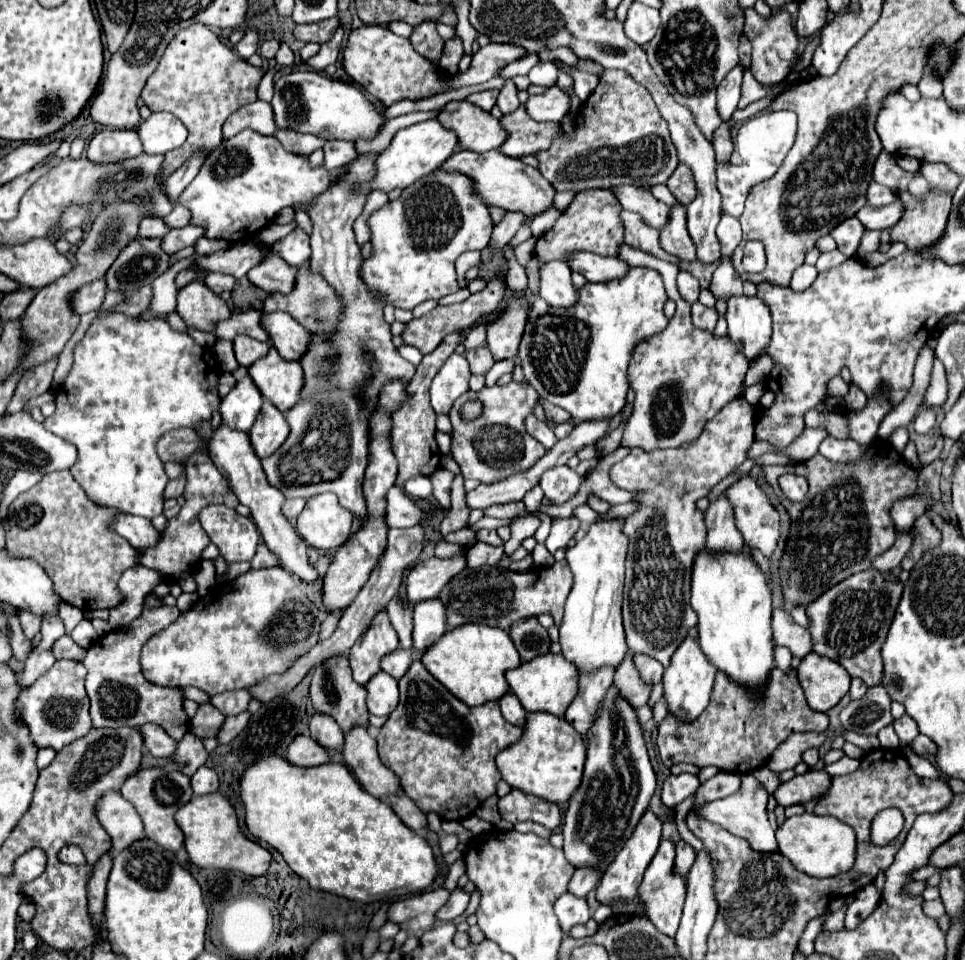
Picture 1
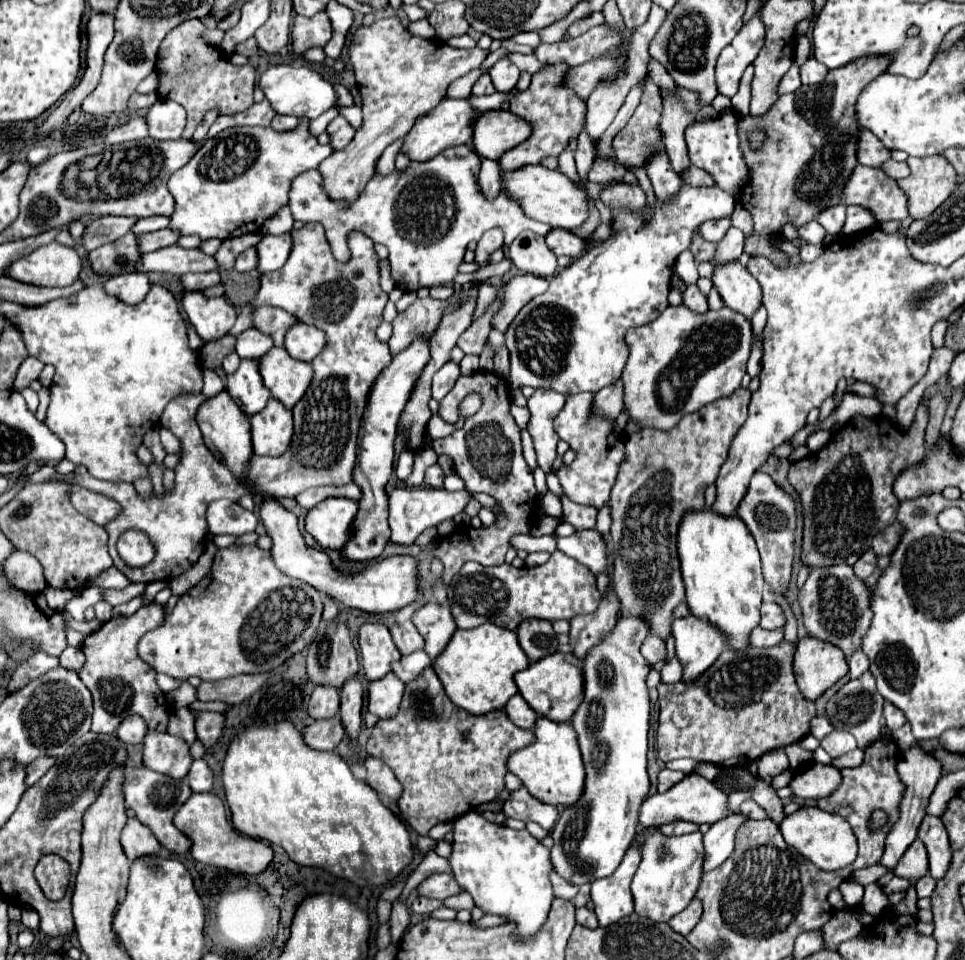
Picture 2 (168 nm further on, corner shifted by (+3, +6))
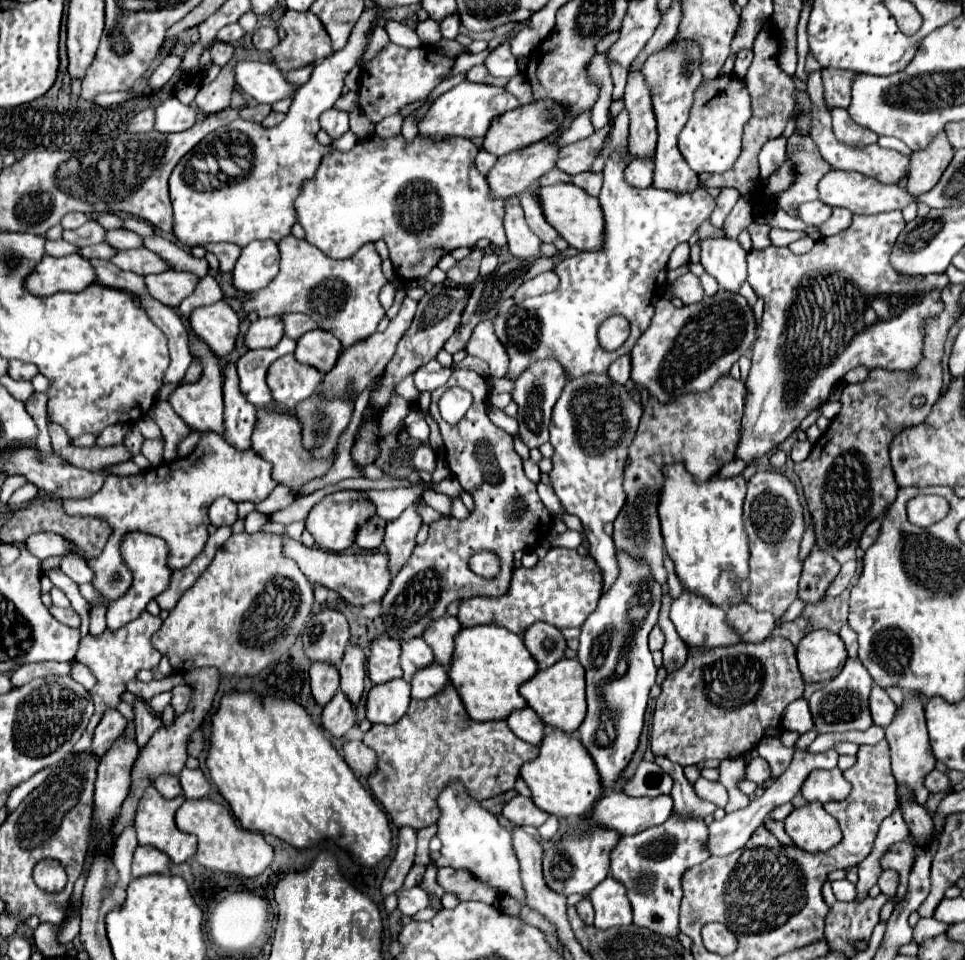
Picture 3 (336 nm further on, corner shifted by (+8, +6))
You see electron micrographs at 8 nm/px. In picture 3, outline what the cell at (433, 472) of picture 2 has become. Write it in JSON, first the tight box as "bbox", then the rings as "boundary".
{"bbox":[413,444,435,472],"boundary":[[[421,444],[417,450],[415,450],[415,456],[413,456],[413,464],[417,468],[423,468],[423,470],[429,470],[433,472],[435,470],[435,450],[429,446],[429,444]]]}

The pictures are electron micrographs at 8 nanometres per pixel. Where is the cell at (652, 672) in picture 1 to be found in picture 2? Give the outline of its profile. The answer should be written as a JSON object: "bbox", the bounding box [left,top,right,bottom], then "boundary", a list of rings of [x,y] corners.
{"bbox":[640,636,666,664],"boundary":[[[648,636],[644,640],[644,646],[640,648],[640,652],[644,654],[644,658],[650,662],[650,664],[658,664],[658,662],[664,662],[664,656],[666,656],[666,644],[656,638],[656,636]]]}

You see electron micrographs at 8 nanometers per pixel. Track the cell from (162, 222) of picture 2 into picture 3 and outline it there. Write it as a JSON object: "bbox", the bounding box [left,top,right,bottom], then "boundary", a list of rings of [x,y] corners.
{"bbox":[95,212,121,230],"boundary":[[[103,212],[99,216],[95,216],[95,222],[99,222],[105,230],[111,230],[111,228],[121,228],[121,218],[111,214],[111,212]]]}

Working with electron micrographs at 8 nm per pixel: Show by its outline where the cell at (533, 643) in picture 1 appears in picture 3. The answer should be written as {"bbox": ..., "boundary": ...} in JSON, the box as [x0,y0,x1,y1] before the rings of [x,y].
{"bbox":[525,622,567,668],"boundary":[[[537,622],[525,632],[525,646],[541,668],[549,668],[565,656],[567,642],[559,628]]]}

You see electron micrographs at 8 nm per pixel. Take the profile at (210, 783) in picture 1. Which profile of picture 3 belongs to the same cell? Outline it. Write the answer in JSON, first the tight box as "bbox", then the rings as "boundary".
{"bbox":[179,768,209,800],"boundary":[[[183,768],[181,774],[179,774],[179,782],[181,782],[181,788],[183,788],[183,794],[187,800],[197,800],[197,798],[205,798],[207,792],[209,792],[209,782],[207,778],[203,776],[201,770],[189,770],[189,768]]]}

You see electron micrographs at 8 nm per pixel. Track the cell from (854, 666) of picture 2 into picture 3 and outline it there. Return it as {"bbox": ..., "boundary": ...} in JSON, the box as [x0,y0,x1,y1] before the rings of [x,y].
{"bbox":[839,624,857,658],"boundary":[[[845,624],[841,630],[839,630],[839,636],[843,638],[843,642],[847,644],[847,652],[849,652],[849,658],[855,658],[857,656],[857,634]]]}

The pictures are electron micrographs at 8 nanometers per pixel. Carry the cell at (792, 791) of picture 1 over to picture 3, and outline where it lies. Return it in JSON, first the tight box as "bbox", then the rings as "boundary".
{"bbox":[801,768,851,802],"boundary":[[[839,768],[833,770],[815,770],[805,780],[801,794],[807,802],[819,800],[819,802],[831,802],[831,800],[843,800],[851,792],[851,784],[843,778]]]}

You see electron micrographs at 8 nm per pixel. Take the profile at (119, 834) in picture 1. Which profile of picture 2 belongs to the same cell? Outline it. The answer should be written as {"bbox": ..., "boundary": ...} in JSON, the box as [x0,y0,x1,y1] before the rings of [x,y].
{"bbox":[120,816,160,860],"boundary":[[[128,816],[128,822],[122,830],[120,842],[122,842],[122,848],[130,860],[136,860],[140,856],[158,854],[158,850],[160,850],[160,844],[150,834],[148,826],[144,826],[140,820],[136,820],[132,816]]]}

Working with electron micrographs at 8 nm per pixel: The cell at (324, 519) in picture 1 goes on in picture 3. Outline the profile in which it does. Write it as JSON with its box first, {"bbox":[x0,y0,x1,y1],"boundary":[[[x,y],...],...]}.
{"bbox":[307,490,375,552],"boundary":[[[341,490],[325,496],[319,504],[313,506],[307,518],[307,530],[313,534],[319,548],[331,552],[343,552],[355,542],[359,526],[373,516],[375,516],[375,506],[371,506],[371,500],[363,490]]]}

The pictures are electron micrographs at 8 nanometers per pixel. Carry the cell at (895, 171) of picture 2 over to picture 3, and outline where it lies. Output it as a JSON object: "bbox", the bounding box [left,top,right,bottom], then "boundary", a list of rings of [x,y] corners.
{"bbox":[807,72,909,184],"boundary":[[[813,72],[809,74],[809,82],[807,82],[807,92],[809,92],[809,98],[811,98],[811,130],[809,130],[809,136],[815,140],[815,144],[819,146],[823,158],[837,170],[855,170],[855,172],[861,172],[865,176],[871,176],[883,184],[895,184],[899,178],[903,178],[907,166],[909,166],[909,156],[901,154],[901,152],[895,152],[895,150],[887,150],[887,148],[881,148],[879,144],[871,144],[871,146],[865,146],[865,148],[859,148],[855,150],[853,146],[843,146],[843,142],[839,142],[831,130],[831,114],[829,114],[829,108],[825,106],[825,98],[823,98],[823,84],[821,84],[821,74],[819,72]]]}

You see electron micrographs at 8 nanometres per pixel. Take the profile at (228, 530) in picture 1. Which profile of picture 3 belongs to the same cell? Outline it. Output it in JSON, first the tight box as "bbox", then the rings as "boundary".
{"bbox":[209,498,237,526],"boundary":[[[217,498],[209,508],[211,524],[215,526],[231,526],[237,520],[237,504],[231,498]]]}

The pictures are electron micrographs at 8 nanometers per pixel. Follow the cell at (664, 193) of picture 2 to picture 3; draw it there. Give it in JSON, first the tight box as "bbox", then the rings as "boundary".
{"bbox":[625,70,657,156],"boundary":[[[629,70],[625,88],[625,108],[629,110],[629,148],[633,156],[655,156],[657,122],[651,106],[651,90],[641,70]]]}

